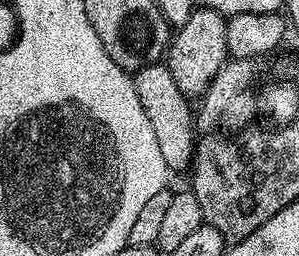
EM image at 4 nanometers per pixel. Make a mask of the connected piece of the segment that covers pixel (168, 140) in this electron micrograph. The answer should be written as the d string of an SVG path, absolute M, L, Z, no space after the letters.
M163 62L151 63L135 72L134 82L136 92L142 101L142 109L146 109L146 117L154 128L154 137L158 137L158 150L166 160L169 172L187 172L193 166L196 151L196 131L194 126L194 107L190 104L189 96L178 89L174 76Z

